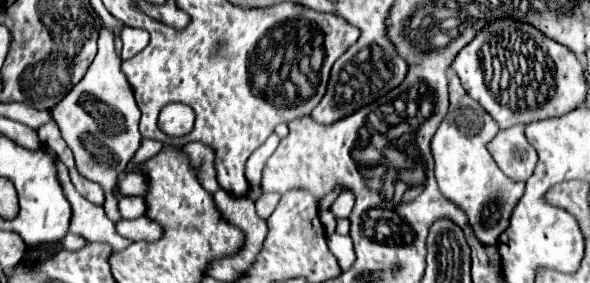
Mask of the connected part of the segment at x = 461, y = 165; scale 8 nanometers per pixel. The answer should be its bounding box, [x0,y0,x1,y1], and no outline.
[431,74,525,244]

